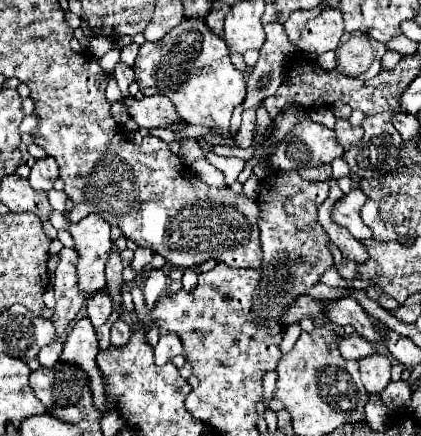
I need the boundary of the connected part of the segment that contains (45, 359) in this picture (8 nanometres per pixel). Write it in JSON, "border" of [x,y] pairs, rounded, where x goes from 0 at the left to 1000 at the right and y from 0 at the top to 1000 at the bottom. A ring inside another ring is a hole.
{"border":[[[128,782],[128,787],[109,791],[109,796],[95,805],[90,823],[95,823],[100,842],[128,842],[128,837],[143,828],[143,814],[147,814],[147,787]]]}

